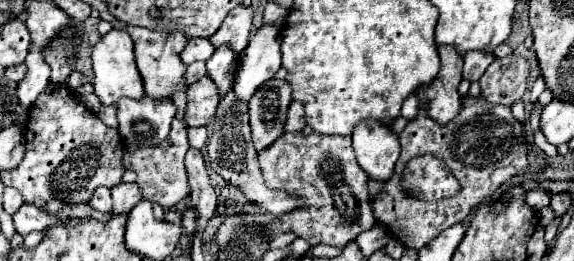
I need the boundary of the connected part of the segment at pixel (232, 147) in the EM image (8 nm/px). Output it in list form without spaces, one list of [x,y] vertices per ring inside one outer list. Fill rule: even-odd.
[[[230,90],[218,104],[214,134],[210,138],[210,164],[212,164],[212,170],[226,180],[226,184],[236,186],[248,198],[248,202],[260,206],[268,214],[284,216],[286,212],[294,212],[294,210],[302,208],[300,196],[288,194],[284,190],[274,190],[264,184],[262,170],[258,168],[258,152],[256,152],[256,148],[252,144],[252,136],[250,136],[248,104],[242,104],[234,96],[234,90]]]

